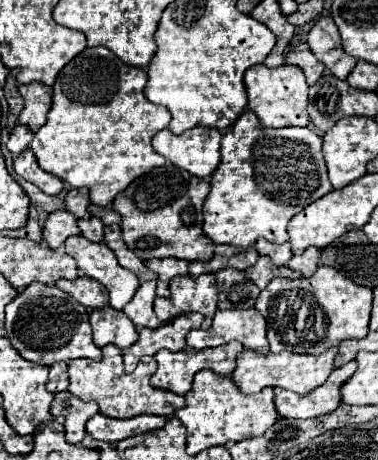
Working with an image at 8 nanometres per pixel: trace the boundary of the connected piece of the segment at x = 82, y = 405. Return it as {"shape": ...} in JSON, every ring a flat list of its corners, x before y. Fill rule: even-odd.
{"shape":[[69,391,55,393,55,399,51,403,51,415,63,415,65,417,65,435,69,443,81,443,85,437,85,423,95,413,99,413,99,407,95,401,81,401,79,397,71,395]]}

